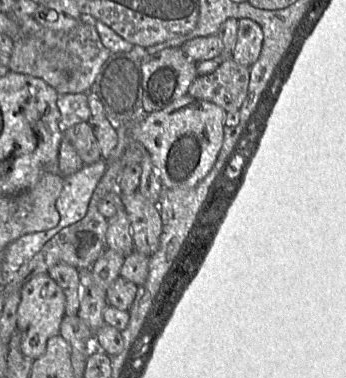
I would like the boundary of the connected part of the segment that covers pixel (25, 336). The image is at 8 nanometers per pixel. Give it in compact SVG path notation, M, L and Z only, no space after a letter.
M40 273L20 289L16 331L21 335L20 348L24 356L33 360L46 351L47 341L58 335L65 316L66 297L63 289L47 273Z

